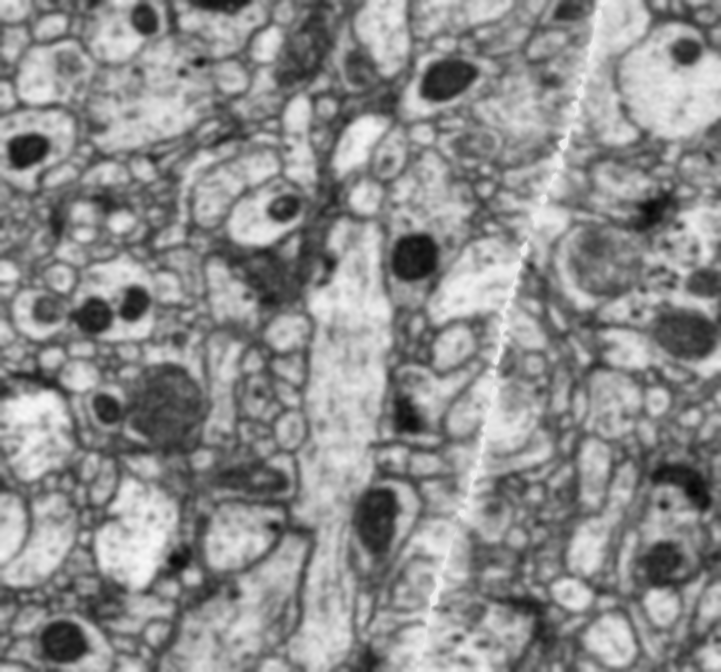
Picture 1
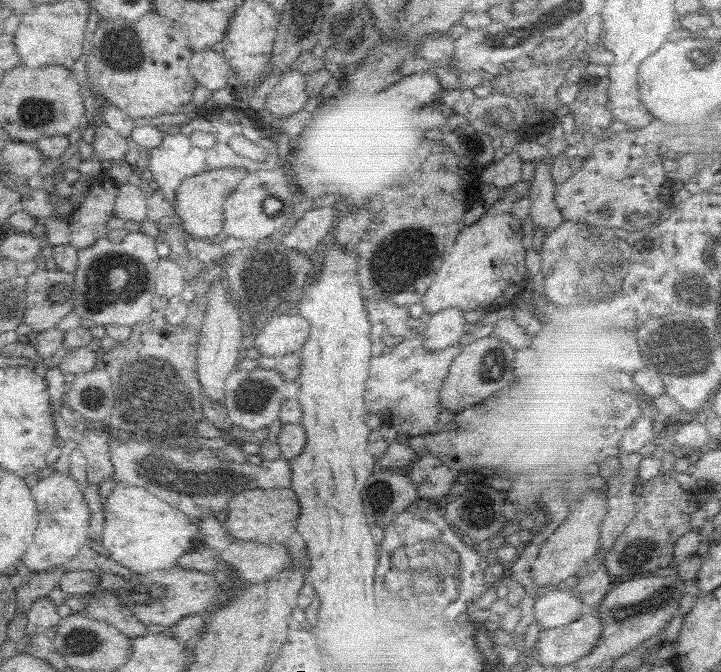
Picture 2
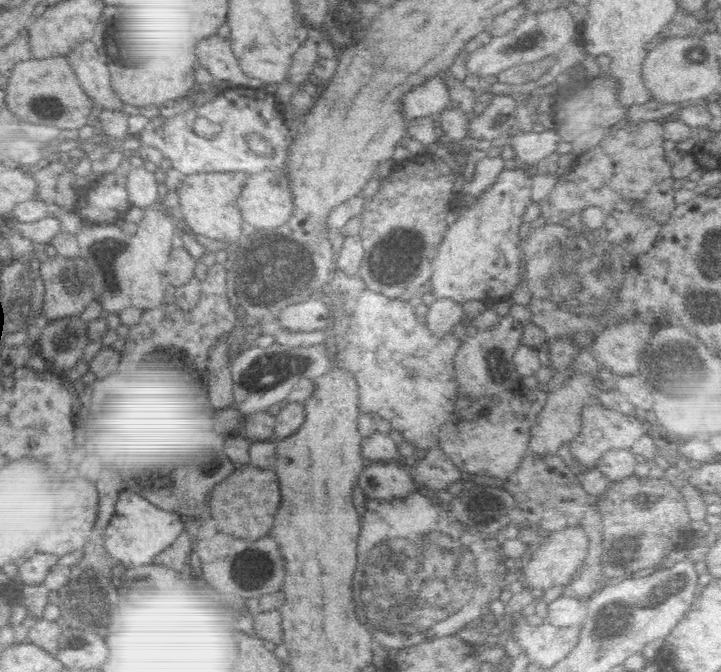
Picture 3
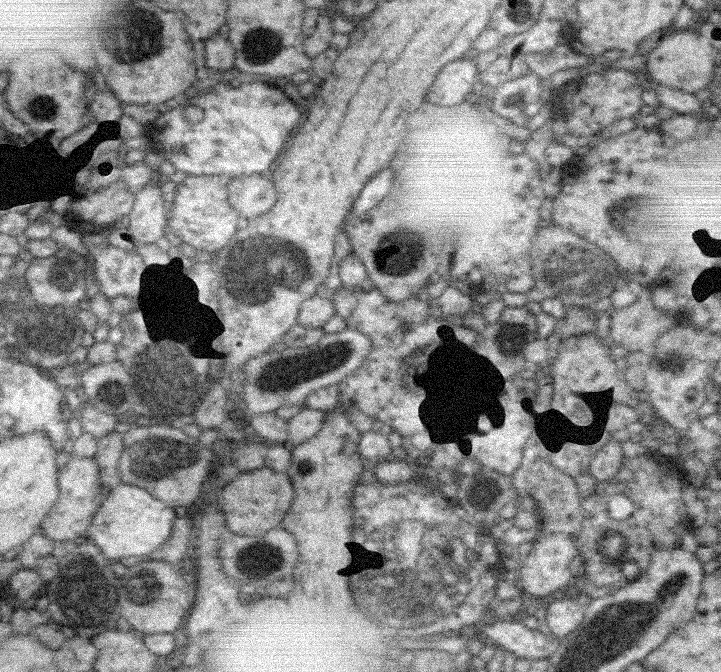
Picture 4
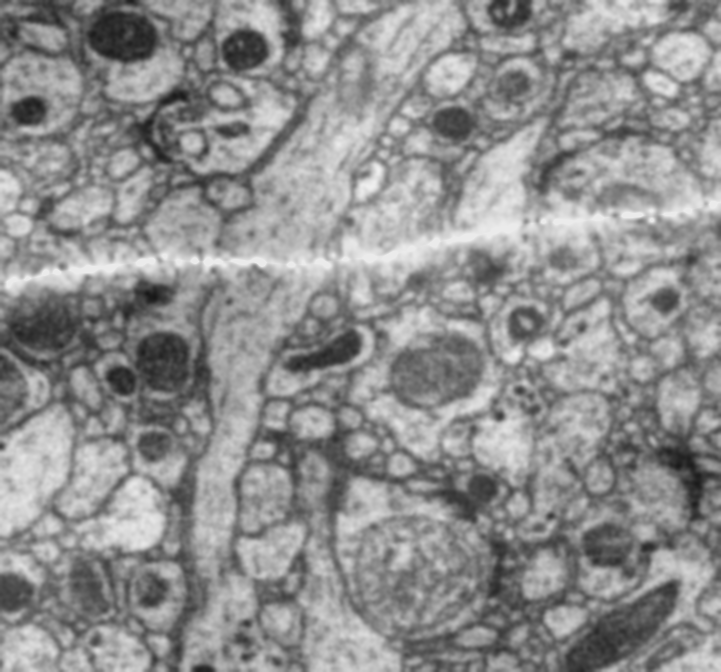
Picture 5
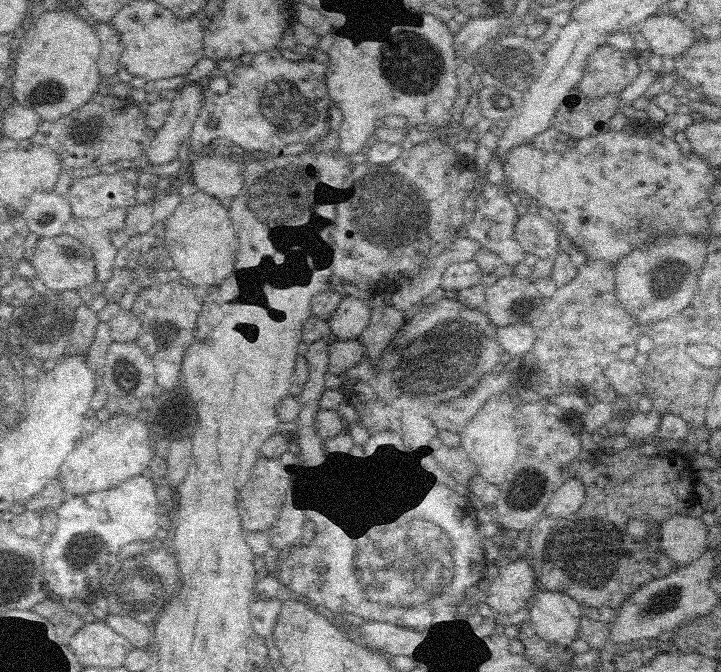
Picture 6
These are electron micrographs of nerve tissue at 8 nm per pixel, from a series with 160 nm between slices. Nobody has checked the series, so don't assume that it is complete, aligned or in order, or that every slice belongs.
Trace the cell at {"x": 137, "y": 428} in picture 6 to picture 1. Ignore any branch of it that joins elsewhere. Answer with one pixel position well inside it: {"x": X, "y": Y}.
{"x": 53, "y": 527}

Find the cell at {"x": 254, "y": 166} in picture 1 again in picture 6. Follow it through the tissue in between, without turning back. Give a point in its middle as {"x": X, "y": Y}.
{"x": 201, "y": 236}

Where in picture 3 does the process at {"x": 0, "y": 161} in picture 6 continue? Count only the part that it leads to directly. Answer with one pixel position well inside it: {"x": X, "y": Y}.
{"x": 0, "y": 186}

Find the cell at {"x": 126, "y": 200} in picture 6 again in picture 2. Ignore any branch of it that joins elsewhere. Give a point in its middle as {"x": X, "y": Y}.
{"x": 90, "y": 223}

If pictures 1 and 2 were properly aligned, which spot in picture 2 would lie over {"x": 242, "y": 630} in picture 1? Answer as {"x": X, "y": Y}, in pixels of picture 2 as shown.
{"x": 279, "y": 601}

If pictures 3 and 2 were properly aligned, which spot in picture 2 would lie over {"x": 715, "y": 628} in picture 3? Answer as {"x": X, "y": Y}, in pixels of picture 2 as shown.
{"x": 712, "y": 629}

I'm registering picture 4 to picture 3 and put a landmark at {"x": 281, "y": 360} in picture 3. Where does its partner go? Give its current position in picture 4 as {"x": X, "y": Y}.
{"x": 284, "y": 366}

